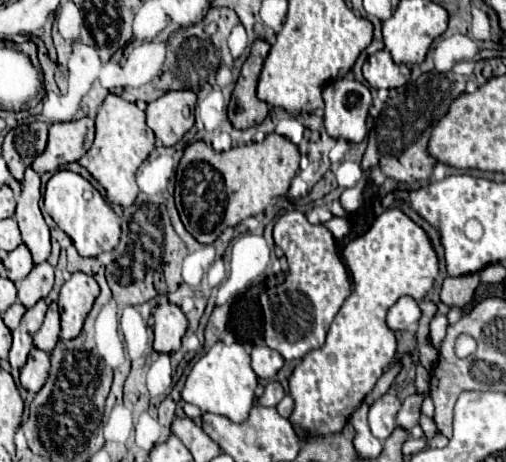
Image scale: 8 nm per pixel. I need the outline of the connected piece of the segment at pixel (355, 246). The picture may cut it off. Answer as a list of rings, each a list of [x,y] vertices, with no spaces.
[[[395,207],[383,211],[383,215],[377,217],[377,221],[365,235],[349,241],[343,251],[343,257],[353,277],[353,291],[335,315],[327,331],[325,345],[309,351],[289,377],[289,395],[295,401],[289,421],[295,433],[305,441],[309,437],[325,437],[343,431],[351,413],[363,403],[363,399],[371,393],[379,377],[389,369],[389,365],[395,359],[395,335],[385,321],[389,307],[403,295],[409,295],[417,301],[423,298],[433,287],[433,281],[439,273],[439,261],[429,243],[427,233]]]

